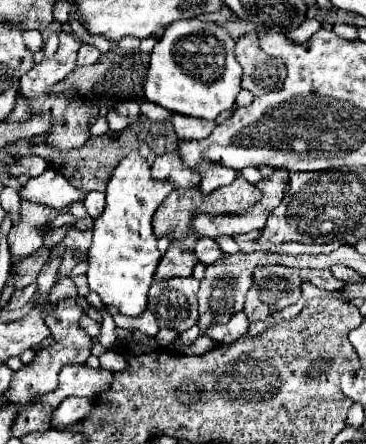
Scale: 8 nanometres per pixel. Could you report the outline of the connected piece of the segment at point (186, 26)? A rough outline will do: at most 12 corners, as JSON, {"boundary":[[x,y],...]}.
{"boundary":[[171,23],[151,53],[145,99],[217,119],[241,65],[215,23]]}

